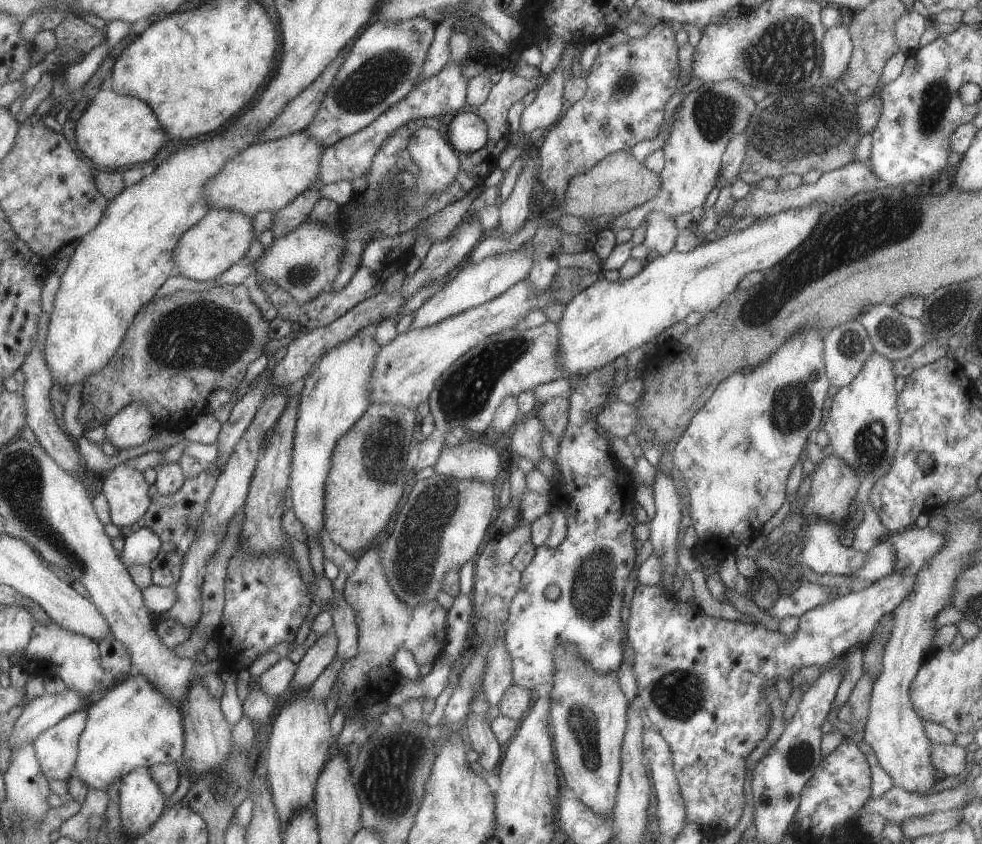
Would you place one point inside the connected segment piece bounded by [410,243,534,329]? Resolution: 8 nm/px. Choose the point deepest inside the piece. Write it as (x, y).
(475, 284)

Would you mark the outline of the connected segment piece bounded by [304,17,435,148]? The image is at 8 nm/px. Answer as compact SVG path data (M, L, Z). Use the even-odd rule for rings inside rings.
M414 17L405 21L377 19L375 24L365 28L351 46L349 54L346 54L346 58L339 66L331 86L326 89L316 114L304 129L307 136L315 143L322 145L323 148L329 147L340 139L368 126L394 103L403 99L412 90L412 84L421 71L423 62L425 62L426 52L434 37L434 28L435 24L422 17Z

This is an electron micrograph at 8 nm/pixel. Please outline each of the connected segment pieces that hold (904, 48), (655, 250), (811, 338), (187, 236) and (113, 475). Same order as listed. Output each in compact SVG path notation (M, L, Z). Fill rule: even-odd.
M907 11L895 24L895 41L898 50L908 56L915 52L919 46L919 39L930 24L930 19L925 19L917 12Z
M656 211L648 213L643 219L646 220L646 234L642 244L648 247L653 255L667 255L673 250L679 233L674 220Z
M805 330L793 338L787 340L787 344L783 344L779 348L779 352L775 352L773 356L769 356L769 360L757 368L753 368L751 372L735 372L733 376L725 378L713 392L713 396L709 396L709 400L703 404L703 408L699 408L699 412L690 419L690 424L683 432L683 435L679 438L673 446L673 468L677 469L680 474L684 486L688 491L688 498L690 503L688 522L693 525L695 533L697 534L697 542L692 548L692 552L707 552L711 554L715 560L723 560L726 553L733 553L739 544L743 540L755 539L757 536L761 536L762 527L781 507L785 500L785 484L787 477L794 467L795 462L799 458L799 453L806 446L806 440L808 440L809 434L812 430L815 430L819 423L822 421L823 406L825 406L825 399L827 396L827 390L830 383L828 382L824 363L821 360L821 354L823 354L823 344L821 344L821 336L815 332L815 330Z
M211 208L176 241L171 252L173 275L194 281L215 279L231 265L243 262L244 253L251 247L252 239L251 217L234 211L217 211Z
M117 464L111 468L101 486L101 493L109 505L111 524L121 529L131 527L142 518L150 504L148 488L143 474L131 466Z

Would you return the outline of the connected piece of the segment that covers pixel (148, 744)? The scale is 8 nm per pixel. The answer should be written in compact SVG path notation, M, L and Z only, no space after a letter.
M132 676L129 679L126 679L125 681L122 681L121 683L115 684L111 689L107 690L101 697L97 697L95 700L92 700L90 704L85 708L86 710L86 722L83 728L83 731L81 732L81 735L79 736L78 739L78 744L77 744L77 755L74 761L74 766L73 769L70 770L69 778L67 778L67 782L70 778L75 778L79 780L79 782L82 782L84 785L87 786L88 789L102 789L106 790L108 786L113 785L114 783L117 784L118 781L124 776L127 775L129 772L132 772L134 769L139 769L139 768L147 768L149 769L153 765L157 764L166 764L166 763L179 763L181 761L182 755L183 755L183 744L184 744L184 739L183 739L183 724L182 724L182 719L181 719L181 714L178 712L179 708L175 707L172 703L169 703L154 687L151 687L145 679L142 677L137 677L137 676Z

